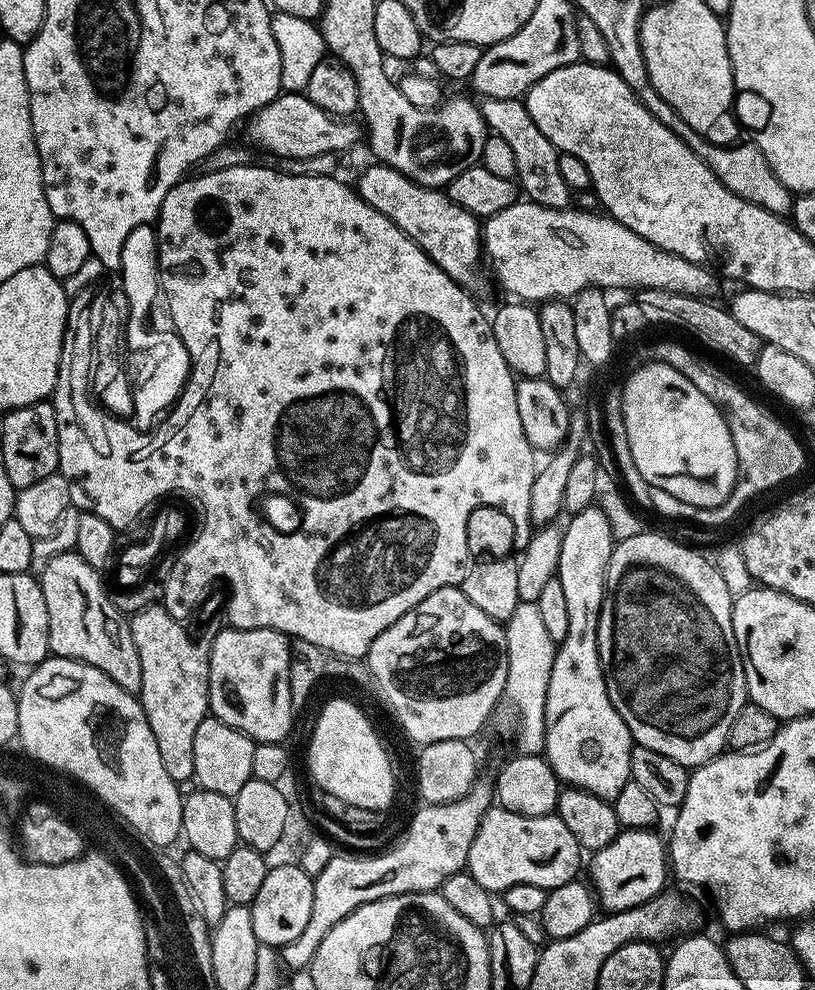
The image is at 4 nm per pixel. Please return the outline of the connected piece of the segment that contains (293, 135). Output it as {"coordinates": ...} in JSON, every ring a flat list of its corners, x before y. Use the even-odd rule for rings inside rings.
{"coordinates":[[284,92,253,112,246,129,249,142,257,144,262,151,273,152,284,160,305,160,346,151,356,140,348,123,347,119,337,118,314,106,307,94]]}

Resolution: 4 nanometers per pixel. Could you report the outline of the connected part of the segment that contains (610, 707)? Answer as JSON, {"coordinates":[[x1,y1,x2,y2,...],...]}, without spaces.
{"coordinates":[[593,506,575,513,571,517,572,520,567,525,563,525,562,531,564,537,562,538,562,554,558,558,558,570,556,575,562,582,562,590,566,597,566,607,570,613,570,626,566,630,566,638,560,643,556,650,556,657,554,658,554,666,550,670,550,686,546,690,546,710,544,711,544,751,543,755,546,757,548,765,554,770,554,774,565,785,573,788,581,788,595,796,601,796,603,800,613,801,616,795,622,790,622,786,629,783,630,780,630,754,634,747,634,741,630,730,626,726,626,722,622,722,622,714,618,714,618,710,614,710,614,702,610,702,610,694,606,690,606,682,604,681,604,669,602,661,598,654,598,618,602,610,602,602,604,601,604,577,608,574,608,563,610,562,610,554,614,547,614,537,612,534,610,522,607,521,606,514,599,506]]}

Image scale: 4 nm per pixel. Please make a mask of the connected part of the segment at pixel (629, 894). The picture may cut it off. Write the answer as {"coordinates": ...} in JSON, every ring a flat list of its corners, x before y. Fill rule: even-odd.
{"coordinates":[[656,830,621,831,610,846,599,848,591,857,593,866,597,868,591,883,605,913,627,914,631,908,645,904,665,891,664,875,669,875,670,861,666,855,665,841,660,841,659,834,652,831]]}

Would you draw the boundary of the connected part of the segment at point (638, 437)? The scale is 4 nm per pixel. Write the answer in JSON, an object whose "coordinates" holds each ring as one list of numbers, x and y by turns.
{"coordinates":[[644,368,636,376,626,376,624,392,619,393,621,410,624,414,625,432,629,438,630,454,639,479,652,484,653,489,666,490,675,498,689,501,695,505,714,508,724,502,730,490,734,490,736,475,732,442,729,441,730,430,726,430,724,414,720,406,710,402,694,382,676,376,670,368]]}

